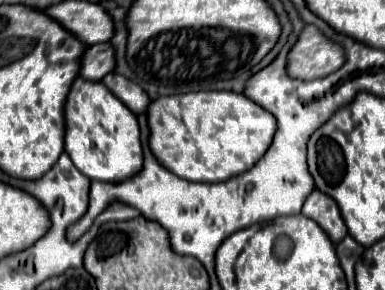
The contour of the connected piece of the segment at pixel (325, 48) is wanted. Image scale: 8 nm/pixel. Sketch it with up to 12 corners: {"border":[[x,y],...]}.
{"border":[[304,25],[288,51],[292,79],[318,79],[344,63],[340,45]]}

